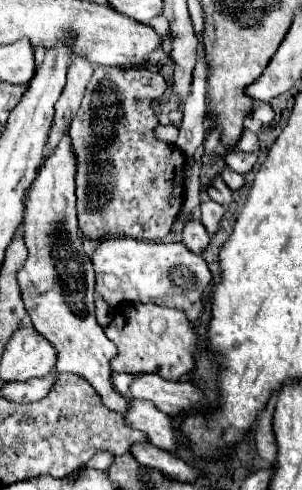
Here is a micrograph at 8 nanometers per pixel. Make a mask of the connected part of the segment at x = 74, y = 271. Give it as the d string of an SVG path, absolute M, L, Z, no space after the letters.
M65 133L53 155L49 155L39 167L37 179L27 189L23 233L29 255L25 265L17 271L17 281L35 331L49 339L57 351L59 363L55 363L55 371L81 375L103 397L103 403L111 411L125 415L129 409L129 397L115 391L111 381L113 371L109 367L109 361L117 355L117 349L95 321L95 273L91 259L83 251L77 225L75 161L77 155L73 157L71 139L69 133Z

